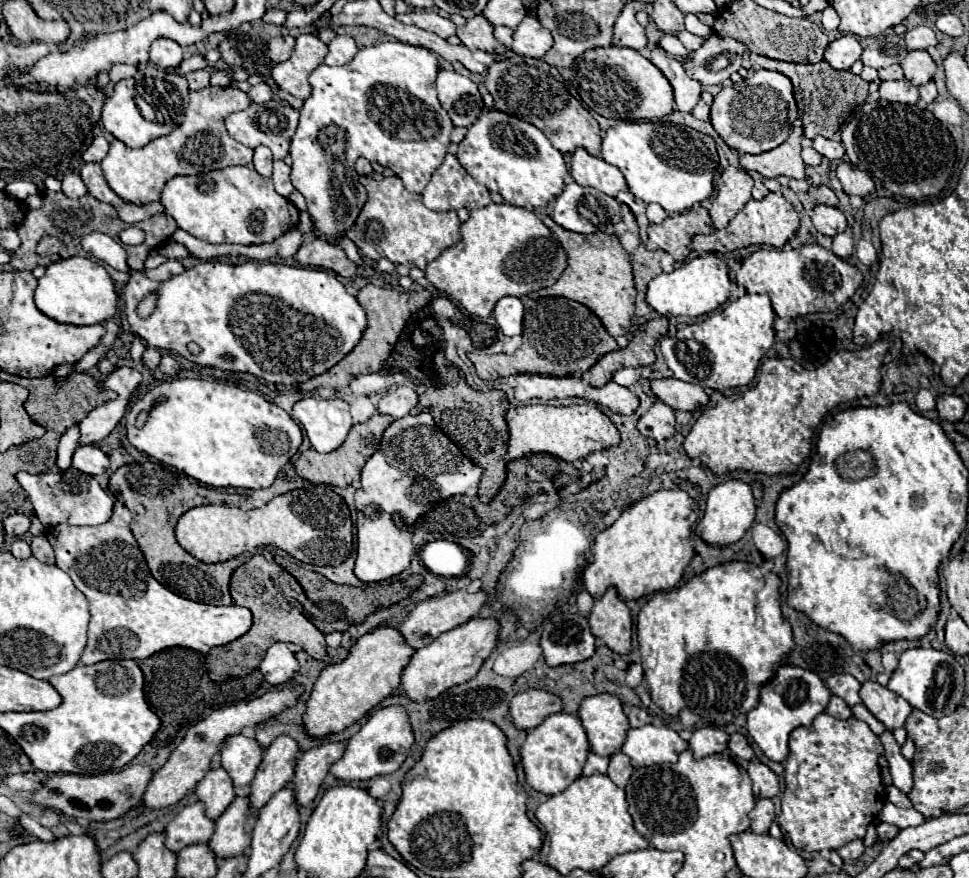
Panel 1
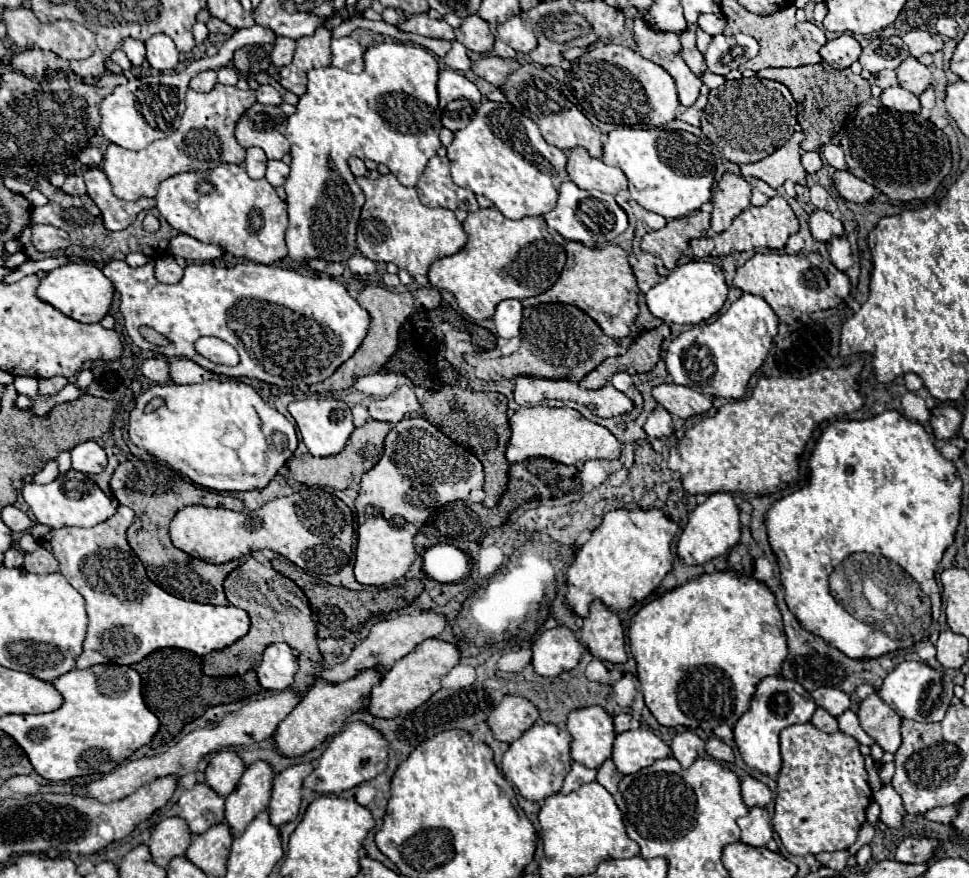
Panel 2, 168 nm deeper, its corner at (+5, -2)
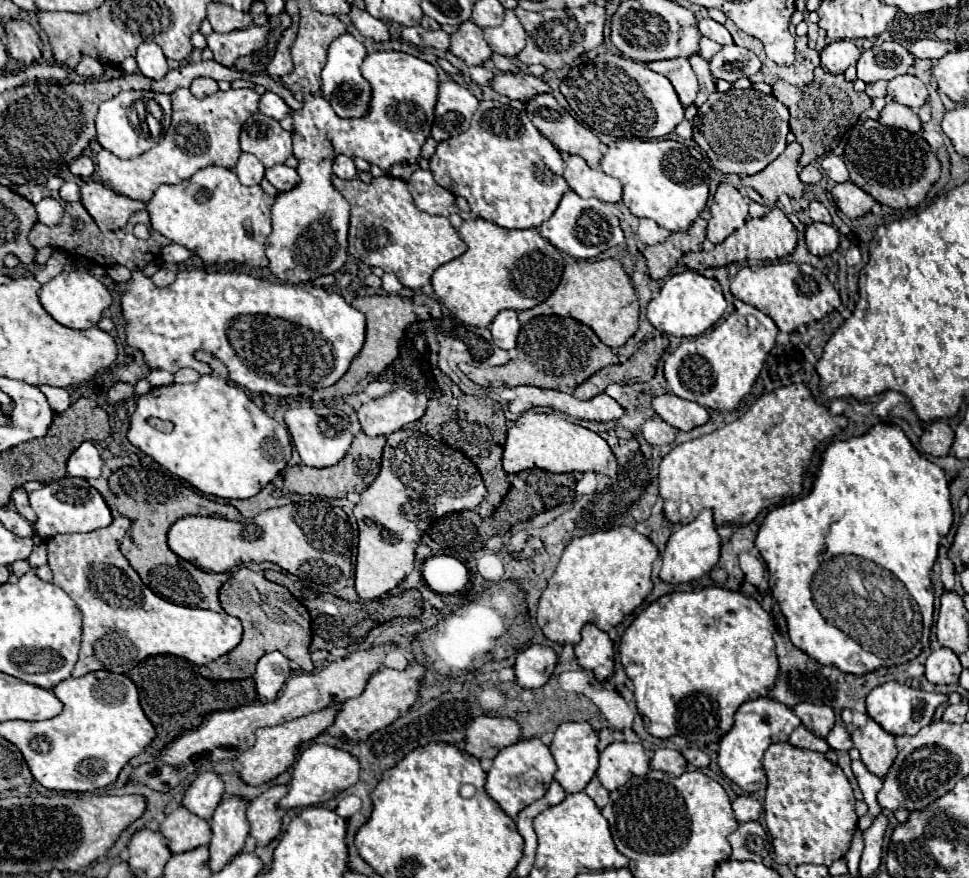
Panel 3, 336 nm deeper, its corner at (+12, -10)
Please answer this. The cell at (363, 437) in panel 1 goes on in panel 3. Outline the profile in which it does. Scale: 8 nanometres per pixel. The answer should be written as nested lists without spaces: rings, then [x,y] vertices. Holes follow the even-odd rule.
[[[360,432],[354,442],[352,448],[348,450],[346,458],[332,466],[332,468],[310,468],[310,466],[294,466],[288,468],[282,476],[284,476],[284,486],[288,488],[288,492],[296,492],[296,494],[312,494],[312,496],[324,496],[324,498],[344,498],[348,494],[348,490],[354,492],[362,492],[366,490],[378,476],[380,472],[380,456],[382,456],[382,448],[386,444],[384,436],[364,436],[364,432]]]

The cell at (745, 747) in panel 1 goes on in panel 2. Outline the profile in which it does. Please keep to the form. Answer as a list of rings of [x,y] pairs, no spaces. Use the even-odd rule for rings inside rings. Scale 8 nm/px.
[[[719,738],[707,740],[707,754],[713,756],[715,760],[725,760],[725,762],[735,762],[735,752],[731,746],[721,742]]]

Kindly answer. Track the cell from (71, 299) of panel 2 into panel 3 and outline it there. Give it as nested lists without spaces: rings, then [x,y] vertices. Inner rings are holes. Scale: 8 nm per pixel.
[[[64,270],[40,288],[40,302],[58,324],[74,330],[86,330],[98,324],[102,312],[112,304],[112,294],[96,276],[84,270]]]

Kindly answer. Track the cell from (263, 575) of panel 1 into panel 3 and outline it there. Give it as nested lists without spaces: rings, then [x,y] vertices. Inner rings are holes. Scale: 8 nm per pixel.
[[[240,568],[238,572],[242,578],[232,576],[220,588],[220,602],[222,602],[222,608],[226,614],[240,618],[240,622],[244,626],[244,638],[232,652],[220,656],[212,664],[200,666],[200,674],[210,680],[244,680],[254,674],[254,668],[256,668],[256,662],[260,660],[260,656],[274,652],[274,650],[280,650],[286,658],[294,660],[302,670],[312,672],[314,666],[312,666],[310,652],[308,652],[308,646],[312,640],[308,610],[298,600],[294,600],[294,596],[287,588],[274,584],[274,582],[268,582],[262,574],[252,572],[248,568]]]

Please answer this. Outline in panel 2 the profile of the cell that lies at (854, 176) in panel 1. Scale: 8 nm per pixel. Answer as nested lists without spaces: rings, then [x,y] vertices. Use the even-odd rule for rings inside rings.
[[[837,170],[833,174],[833,182],[835,182],[835,188],[839,190],[839,194],[845,200],[855,202],[855,204],[865,204],[875,194],[875,188],[871,184],[867,184],[861,178],[853,176],[849,170]]]

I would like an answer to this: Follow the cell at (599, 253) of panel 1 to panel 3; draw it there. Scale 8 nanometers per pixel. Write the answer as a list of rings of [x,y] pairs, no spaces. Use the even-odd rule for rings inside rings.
[[[614,258],[594,260],[594,262],[576,260],[574,264],[568,264],[564,268],[564,276],[552,296],[544,304],[520,312],[518,318],[520,322],[528,322],[530,318],[548,316],[548,314],[572,316],[578,322],[590,326],[606,346],[620,348],[638,330],[640,306],[638,306],[638,296],[634,292],[634,286],[618,260]]]

